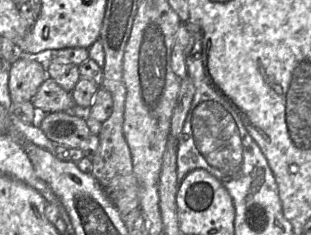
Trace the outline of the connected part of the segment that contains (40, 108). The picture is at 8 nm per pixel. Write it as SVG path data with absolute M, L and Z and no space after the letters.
M47 77L31 100L40 115L53 112L73 112L77 107L70 92Z

